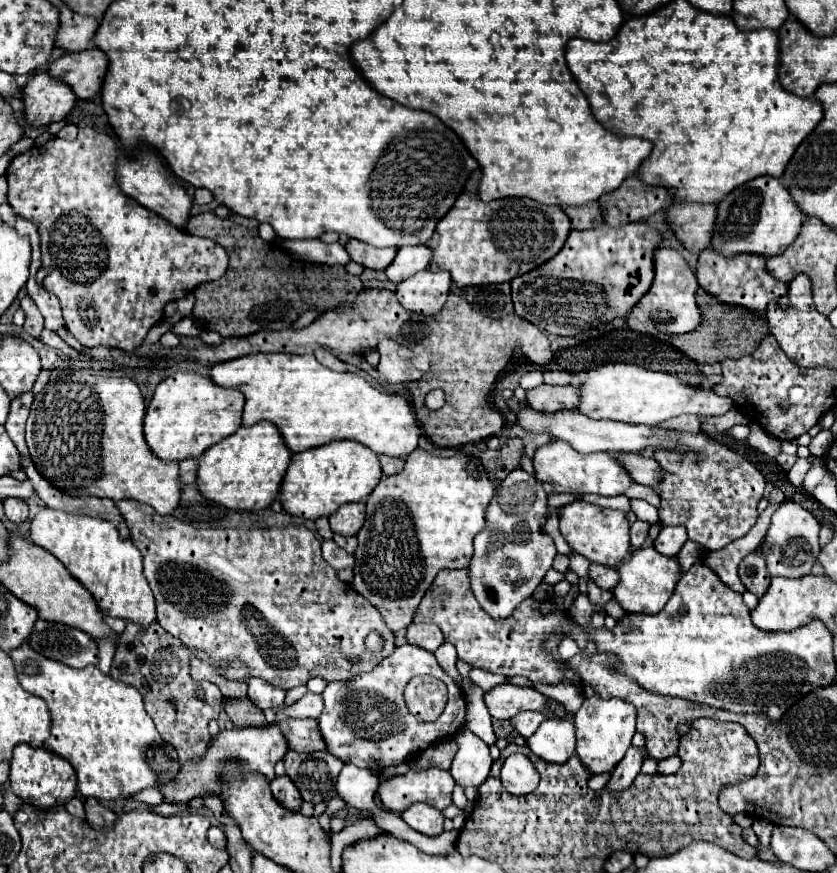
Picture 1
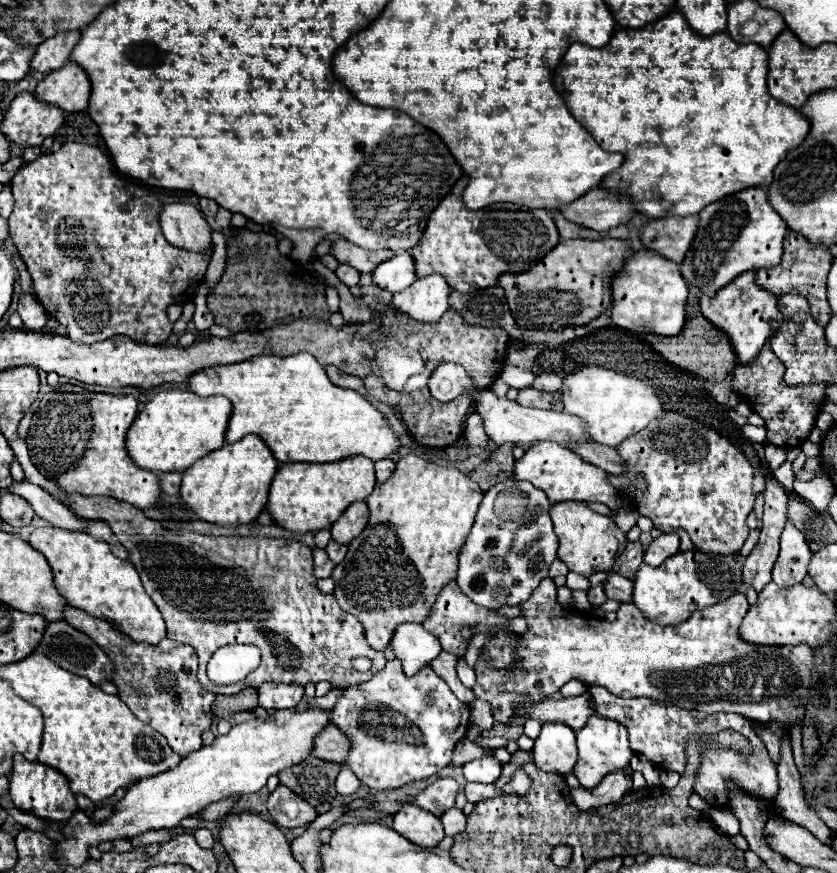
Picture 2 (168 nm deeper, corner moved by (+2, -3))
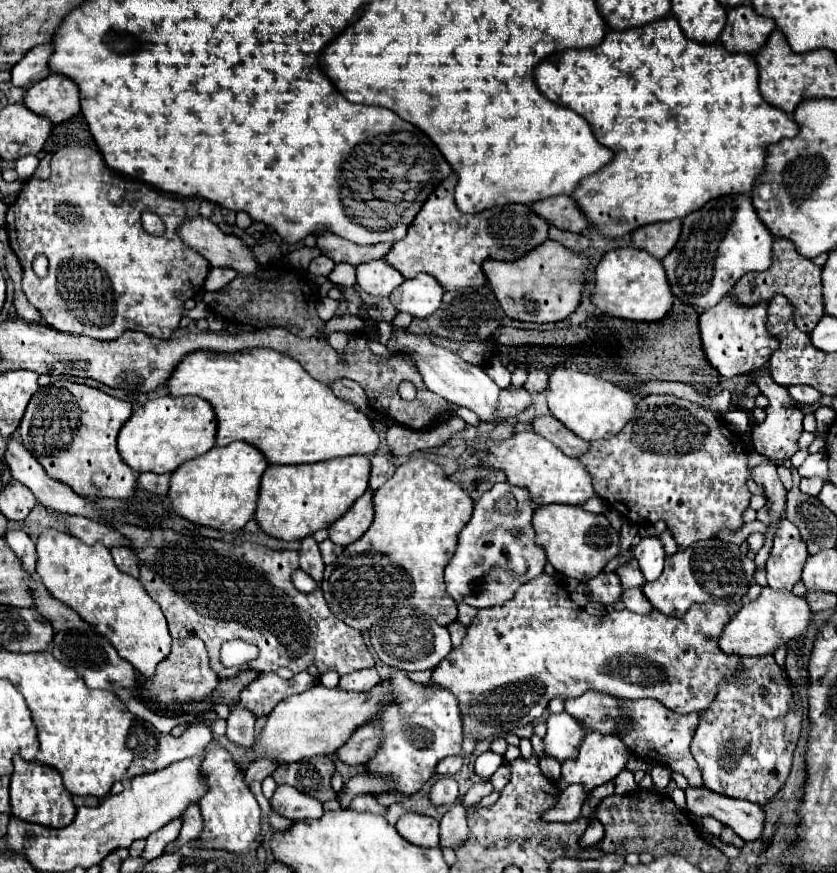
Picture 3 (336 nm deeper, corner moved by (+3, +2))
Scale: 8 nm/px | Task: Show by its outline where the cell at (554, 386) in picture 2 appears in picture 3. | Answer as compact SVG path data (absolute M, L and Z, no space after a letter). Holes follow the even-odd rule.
M529 371L529 379L523 385L529 393L541 393L549 387L549 375L545 371Z

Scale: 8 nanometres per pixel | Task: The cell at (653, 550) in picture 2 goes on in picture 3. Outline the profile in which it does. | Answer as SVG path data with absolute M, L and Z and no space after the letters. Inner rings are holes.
M645 537L641 539L641 543L633 549L641 573L645 575L647 581L655 581L661 571L663 571L663 559L665 559L665 551L663 551L663 543L657 537Z

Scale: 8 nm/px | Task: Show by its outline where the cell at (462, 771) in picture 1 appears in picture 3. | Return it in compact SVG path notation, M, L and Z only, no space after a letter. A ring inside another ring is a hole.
M487 751L487 753L481 753L475 761L475 773L481 777L481 779L489 779L497 767L501 767L503 763L503 757L493 753L493 751Z

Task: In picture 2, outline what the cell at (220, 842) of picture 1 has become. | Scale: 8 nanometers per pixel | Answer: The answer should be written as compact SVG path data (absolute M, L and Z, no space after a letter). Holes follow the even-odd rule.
M198 828L198 830L194 832L194 838L196 838L196 842L198 842L202 848L212 848L212 846L214 846L214 836L212 836L212 832L210 832L208 828Z

